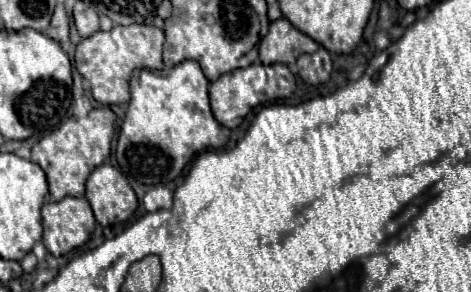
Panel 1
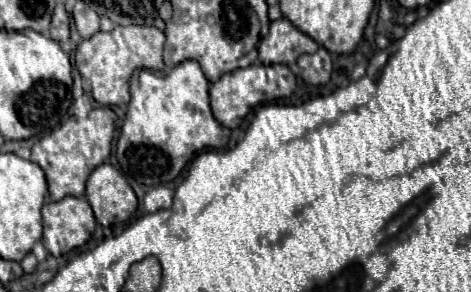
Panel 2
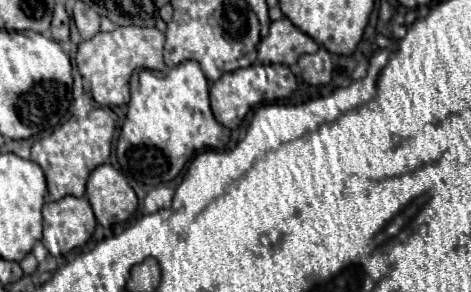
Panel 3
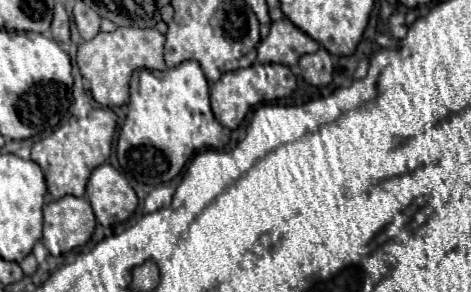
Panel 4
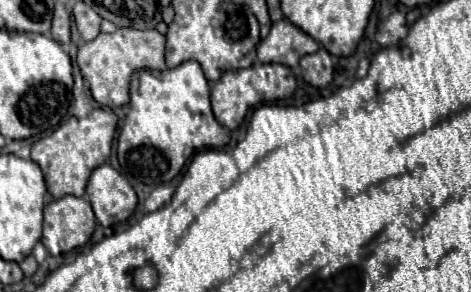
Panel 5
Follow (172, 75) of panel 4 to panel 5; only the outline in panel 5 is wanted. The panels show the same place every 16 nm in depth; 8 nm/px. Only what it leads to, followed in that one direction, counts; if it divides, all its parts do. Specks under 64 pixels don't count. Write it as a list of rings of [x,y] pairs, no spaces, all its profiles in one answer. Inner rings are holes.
[[[188,60],[164,72],[140,70],[130,82],[130,112],[118,136],[118,162],[124,174],[158,186],[176,178],[198,150],[226,146],[226,134],[212,114],[208,80],[198,62]]]

